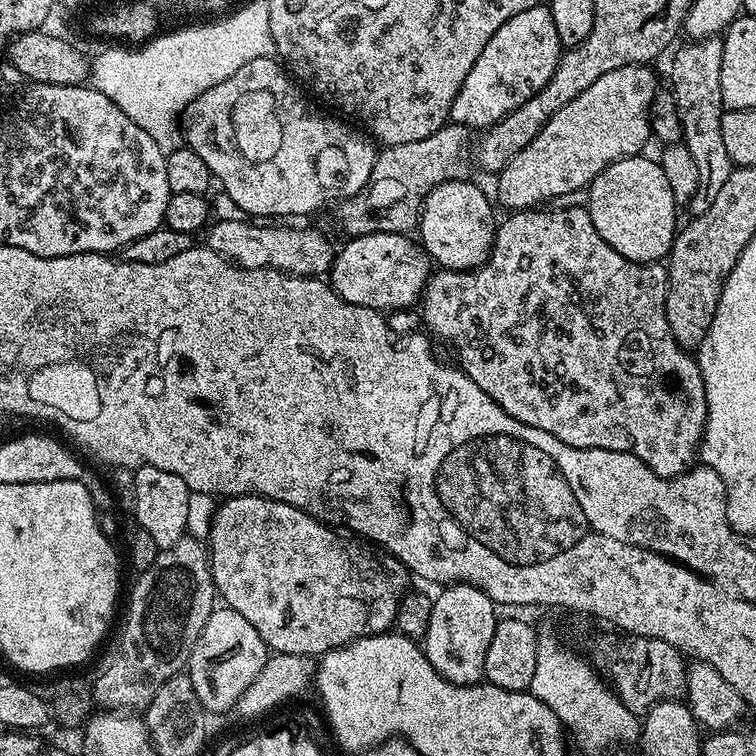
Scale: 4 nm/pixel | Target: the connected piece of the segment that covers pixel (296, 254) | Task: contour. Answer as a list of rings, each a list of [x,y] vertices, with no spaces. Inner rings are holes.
[[[216,220],[206,228],[206,247],[241,268],[273,268],[291,276],[320,278],[332,267],[334,244],[316,228],[267,228],[264,222]]]

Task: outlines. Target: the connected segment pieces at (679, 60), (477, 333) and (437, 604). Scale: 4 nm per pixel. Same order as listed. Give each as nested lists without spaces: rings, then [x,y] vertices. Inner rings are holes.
[[[714,35],[695,42],[684,42],[680,49],[677,47],[671,53],[673,56],[670,90],[674,94],[678,114],[682,118],[682,142],[690,150],[694,163],[698,165],[698,190],[690,202],[690,208],[693,208],[691,211],[696,214],[705,212],[710,202],[714,202],[718,190],[722,190],[734,167],[730,154],[726,154],[726,146],[722,143],[720,121],[726,111],[722,98],[723,45],[723,39]]]
[[[553,207],[552,212],[544,211],[548,210],[516,210],[505,220],[503,217],[496,229],[496,240],[487,264],[471,268],[468,272],[455,272],[449,268],[433,271],[422,297],[427,331],[456,347],[460,371],[482,386],[482,390],[486,390],[486,394],[490,394],[490,398],[494,398],[510,418],[518,418],[518,422],[526,422],[526,426],[546,430],[546,434],[554,434],[554,438],[575,448],[629,452],[654,470],[654,474],[681,476],[697,463],[700,442],[704,438],[704,423],[708,421],[708,403],[697,357],[679,344],[670,330],[670,322],[666,322],[667,267],[660,262],[639,264],[622,258],[622,254],[618,254],[618,250],[606,243],[598,230],[594,230],[587,207]]]
[[[450,584],[437,592],[440,593],[435,593],[430,610],[430,626],[422,641],[426,658],[444,680],[455,684],[481,683],[484,680],[486,650],[496,629],[497,605],[485,592],[469,584]]]

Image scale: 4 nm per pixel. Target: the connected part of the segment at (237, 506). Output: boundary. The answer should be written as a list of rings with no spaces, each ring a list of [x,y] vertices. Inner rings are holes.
[[[265,496],[227,497],[212,514],[212,528],[208,531],[206,537],[206,548],[210,553],[212,581],[219,599],[227,607],[233,608],[238,614],[242,614],[242,618],[246,618],[246,622],[250,622],[250,626],[254,626],[254,630],[258,630],[258,638],[262,638],[262,642],[273,653],[319,658],[330,650],[344,648],[358,638],[377,636],[379,632],[387,632],[395,625],[400,599],[410,588],[410,584],[408,584],[408,580],[410,581],[408,567],[398,557],[391,556],[390,553],[365,542],[363,539],[341,534],[335,527],[323,524],[320,520],[315,520],[310,514],[306,514],[286,502],[278,502]]]

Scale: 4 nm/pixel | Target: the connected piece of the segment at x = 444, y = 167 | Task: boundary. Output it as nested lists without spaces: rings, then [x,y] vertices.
[[[449,122],[434,130],[430,138],[381,147],[366,186],[335,205],[336,220],[341,230],[348,232],[344,234],[354,237],[379,232],[411,233],[420,223],[424,200],[431,192],[446,182],[466,180],[473,175],[468,136],[469,128]]]

